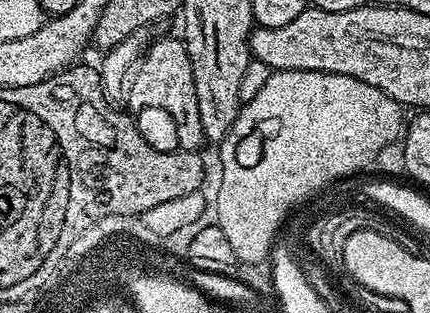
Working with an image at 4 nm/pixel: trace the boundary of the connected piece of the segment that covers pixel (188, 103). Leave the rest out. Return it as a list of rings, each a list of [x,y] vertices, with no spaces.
[[[165,37],[144,50],[143,56],[131,77],[133,101],[141,109],[158,109],[173,120],[177,141],[182,150],[200,150],[205,141],[203,127],[199,123],[199,107],[195,99],[195,83],[191,71],[191,59],[185,53],[184,40]]]

